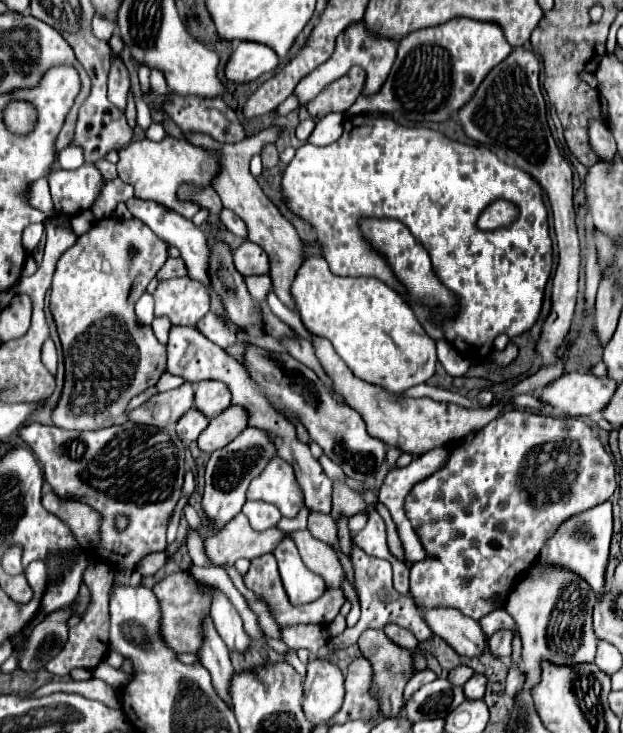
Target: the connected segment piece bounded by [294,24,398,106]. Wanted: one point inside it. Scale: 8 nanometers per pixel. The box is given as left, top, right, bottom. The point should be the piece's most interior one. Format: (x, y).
(356, 47)

